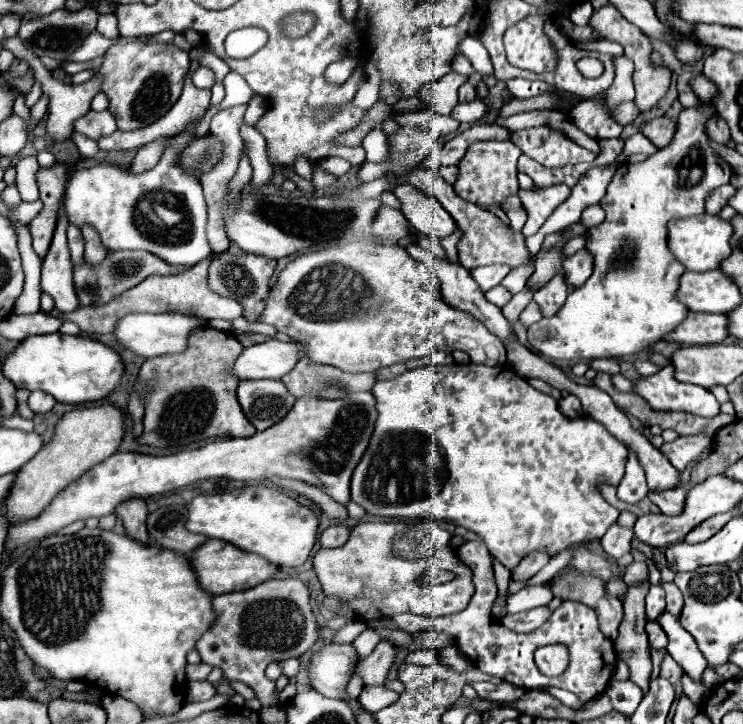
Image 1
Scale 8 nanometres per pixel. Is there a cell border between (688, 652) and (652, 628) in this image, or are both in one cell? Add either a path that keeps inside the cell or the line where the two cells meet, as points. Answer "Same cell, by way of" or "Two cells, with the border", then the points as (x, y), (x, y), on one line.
Two cells, with the border (658, 621), (658, 624), (660, 624), (660, 626), (664, 629), (664, 632), (666, 632), (669, 640), (668, 647), (666, 648), (666, 650)

